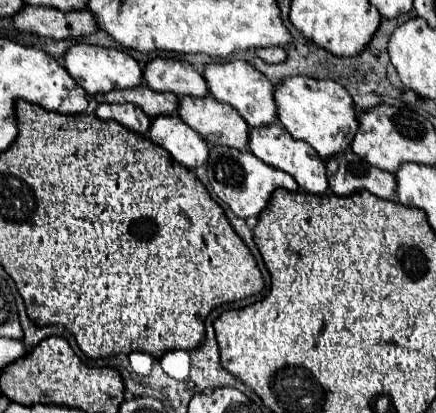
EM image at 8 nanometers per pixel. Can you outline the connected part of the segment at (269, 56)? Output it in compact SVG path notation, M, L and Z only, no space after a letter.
M265 47L265 49L255 49L255 55L267 63L281 63L285 61L287 53L281 47Z

